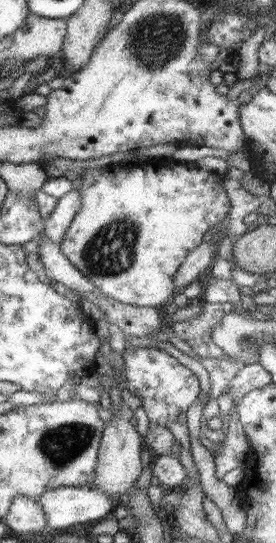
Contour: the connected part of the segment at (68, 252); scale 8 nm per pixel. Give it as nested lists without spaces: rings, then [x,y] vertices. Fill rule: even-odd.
[[[134,151],[117,152],[112,155],[105,155],[104,157],[94,160],[92,169],[83,169],[77,179],[78,187],[81,193],[81,206],[78,213],[74,216],[70,227],[65,231],[65,236],[59,243],[61,252],[70,260],[70,263],[77,267],[92,283],[99,287],[106,295],[120,300],[122,303],[137,305],[138,307],[158,307],[170,302],[177,293],[173,282],[173,275],[176,273],[177,267],[180,267],[187,255],[191,254],[203,241],[204,233],[210,231],[211,228],[218,228],[223,223],[225,218],[229,215],[230,202],[228,194],[222,185],[224,175],[222,173],[209,173],[199,169],[193,164],[182,163],[172,158],[162,159],[147,159],[144,154],[136,163],[130,161]]]

